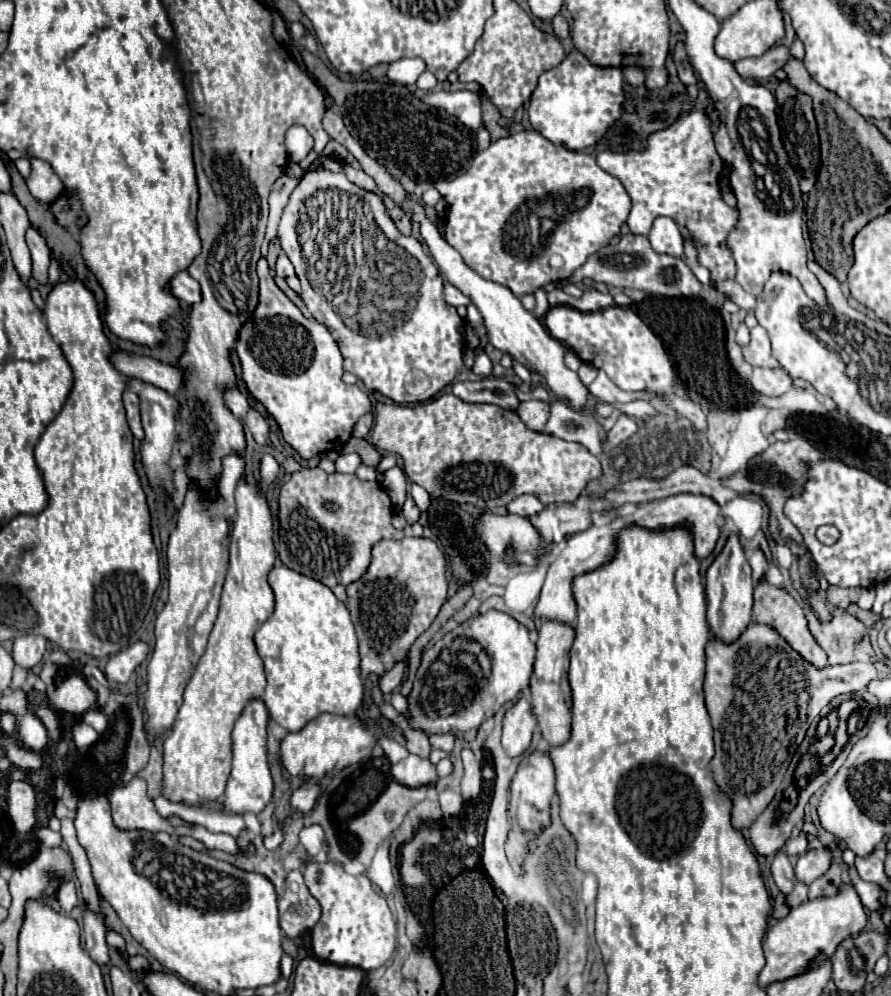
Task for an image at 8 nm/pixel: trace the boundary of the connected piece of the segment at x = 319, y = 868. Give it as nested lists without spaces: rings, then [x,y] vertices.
[[[311,861],[305,865],[303,875],[305,875],[305,883],[311,895],[321,903],[321,909],[323,909],[321,921],[317,921],[317,925],[311,931],[311,943],[313,943],[315,955],[323,961],[329,961],[341,967],[357,967],[361,971],[371,971],[385,965],[395,951],[397,927],[395,927],[395,919],[385,897],[373,889],[371,881],[363,875],[359,877],[347,875],[341,865],[333,865],[331,861]]]

